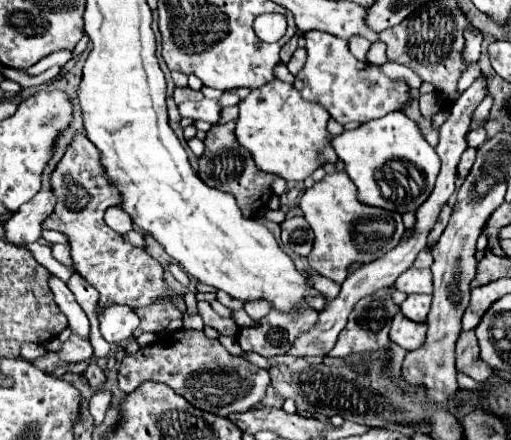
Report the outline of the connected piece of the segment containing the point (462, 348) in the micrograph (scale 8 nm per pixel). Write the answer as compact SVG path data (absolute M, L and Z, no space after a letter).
M464 331L456 343L456 371L472 377L474 381L486 381L492 369L478 355L478 341L474 331Z

